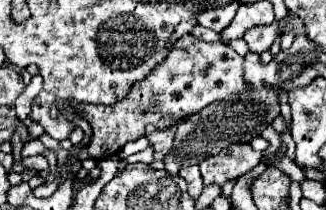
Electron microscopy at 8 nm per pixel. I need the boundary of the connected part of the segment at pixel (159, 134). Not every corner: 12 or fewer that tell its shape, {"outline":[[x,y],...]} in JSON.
{"outline":[[177,123],[167,131],[147,127],[145,137],[153,159],[161,161],[169,151]]}

